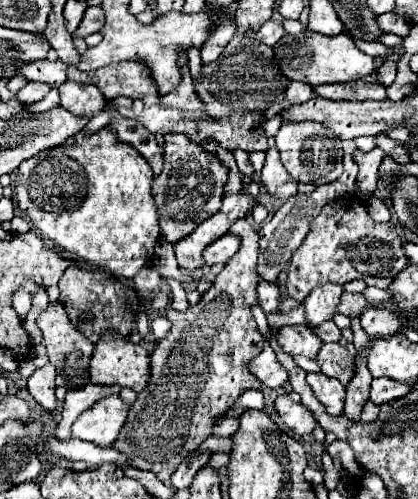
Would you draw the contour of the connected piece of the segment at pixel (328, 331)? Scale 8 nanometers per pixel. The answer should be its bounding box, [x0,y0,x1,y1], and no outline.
[314,320,342,342]

